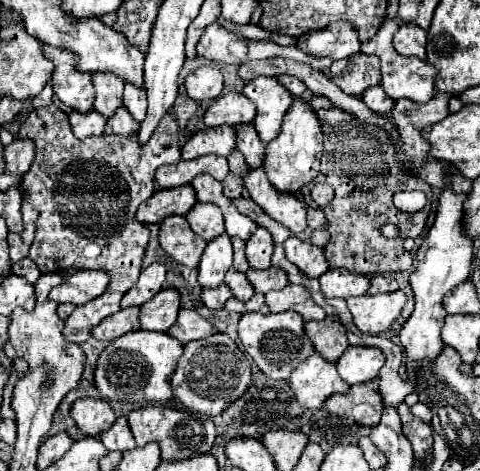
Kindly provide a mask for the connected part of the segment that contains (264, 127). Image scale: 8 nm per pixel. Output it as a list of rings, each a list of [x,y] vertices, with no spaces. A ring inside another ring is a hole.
[[[275,77],[251,79],[245,83],[243,93],[257,105],[253,125],[261,141],[269,143],[277,137],[283,123],[283,115],[293,103],[293,95]]]

